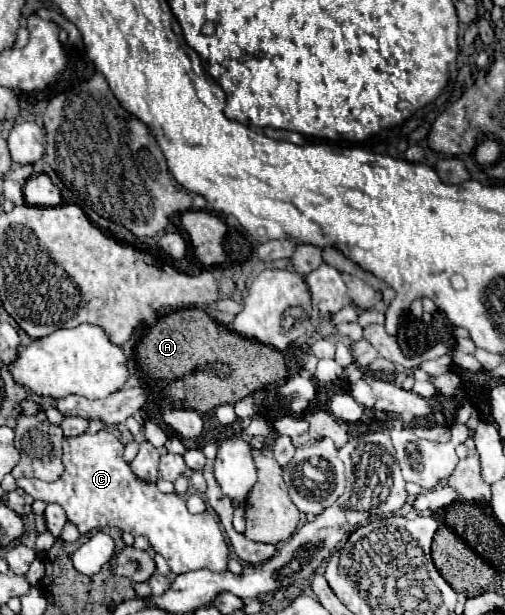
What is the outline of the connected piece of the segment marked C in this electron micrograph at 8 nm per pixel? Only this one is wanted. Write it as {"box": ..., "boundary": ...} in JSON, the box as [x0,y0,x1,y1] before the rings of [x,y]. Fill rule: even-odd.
{"box":[17,429,229,575],"boundary":[[[103,429],[95,435],[83,433],[77,437],[65,437],[63,465],[65,473],[53,483],[17,479],[17,485],[35,499],[61,505],[67,519],[77,525],[83,535],[103,527],[117,527],[133,535],[145,535],[151,547],[167,559],[175,575],[195,569],[209,569],[215,573],[227,571],[229,547],[215,517],[209,511],[193,515],[177,493],[163,495],[155,485],[137,481],[129,465],[123,461],[123,443],[113,433]]]}

